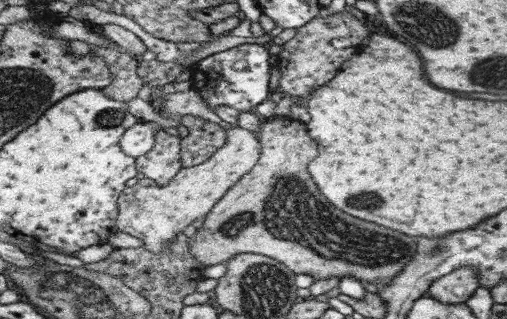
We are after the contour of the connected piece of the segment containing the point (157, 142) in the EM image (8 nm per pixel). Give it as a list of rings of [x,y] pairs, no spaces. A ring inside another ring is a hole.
[[[163,128],[155,130],[153,146],[145,154],[134,158],[137,175],[163,186],[182,168],[179,164],[179,145],[182,137],[167,134]]]

